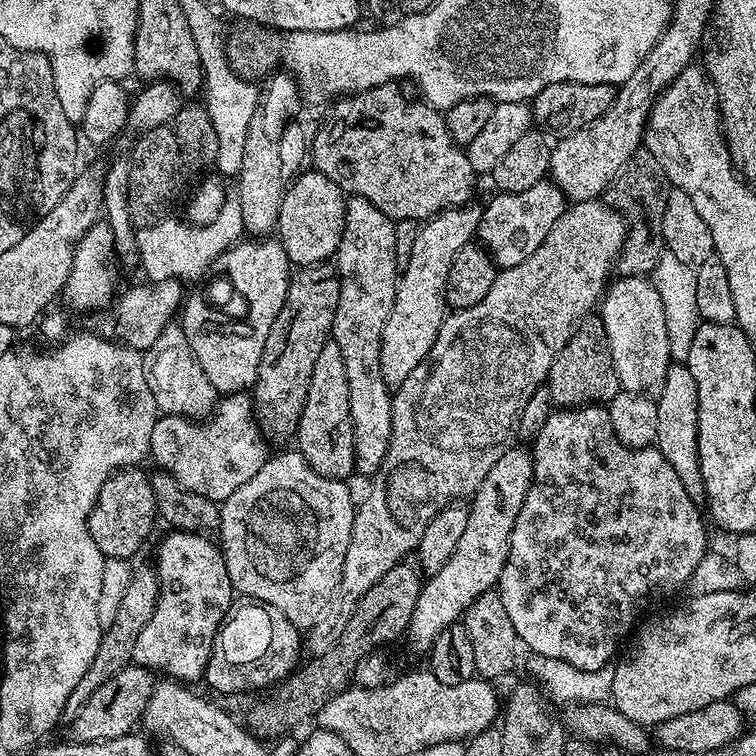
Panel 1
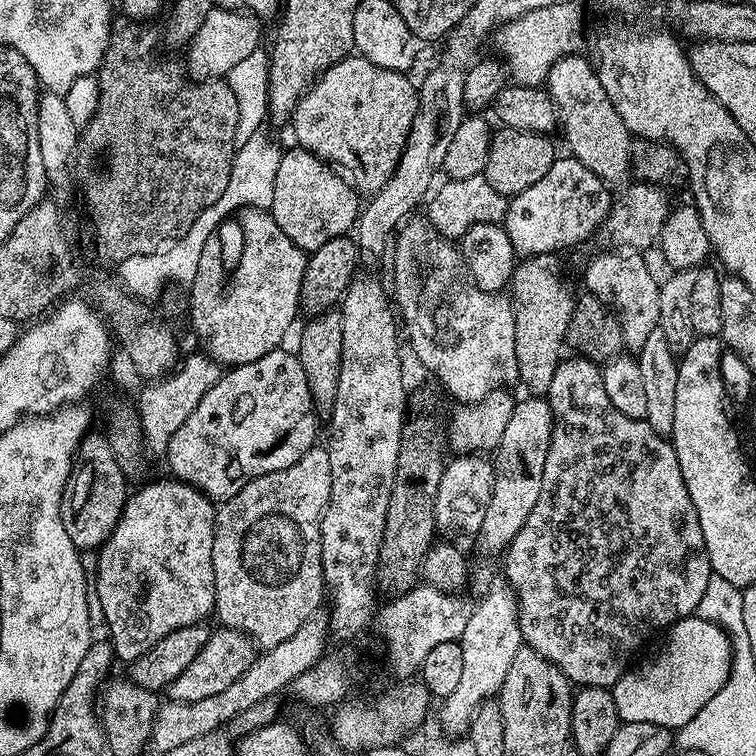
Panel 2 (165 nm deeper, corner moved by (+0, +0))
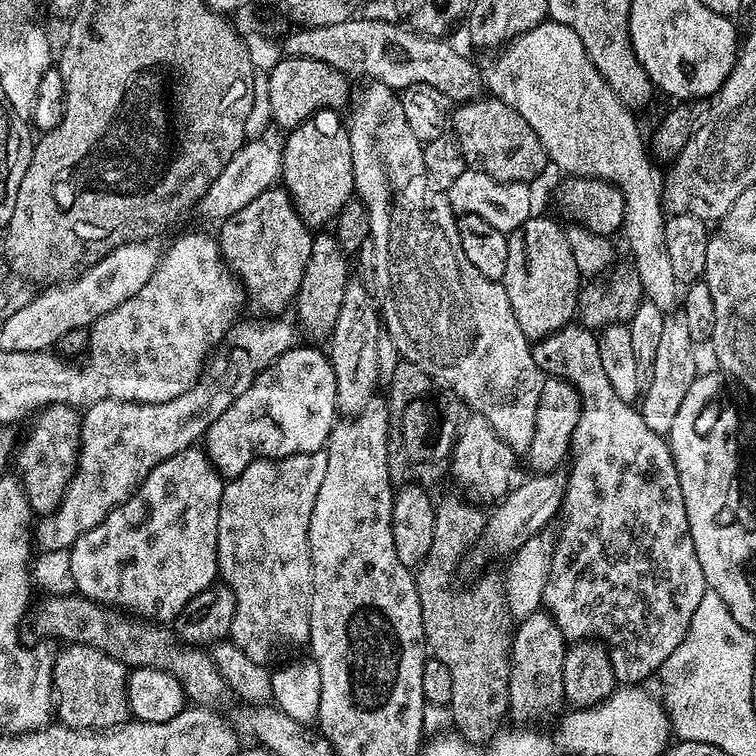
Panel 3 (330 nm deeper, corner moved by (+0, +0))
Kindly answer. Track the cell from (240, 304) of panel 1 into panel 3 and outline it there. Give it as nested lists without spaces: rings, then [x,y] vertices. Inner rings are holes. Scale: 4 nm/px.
[[[283,187],[267,188],[254,202],[242,206],[238,214],[230,214],[219,225],[218,243],[224,262],[232,269],[233,276],[240,281],[247,303],[253,304],[265,317],[276,318],[293,307],[298,290],[302,286],[302,274],[306,274],[306,262],[310,262],[313,233],[307,224],[300,220],[292,199]]]

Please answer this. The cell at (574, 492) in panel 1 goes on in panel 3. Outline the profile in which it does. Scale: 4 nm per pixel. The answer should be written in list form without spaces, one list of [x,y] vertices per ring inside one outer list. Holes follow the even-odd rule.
[[[579,322],[567,324],[558,331],[551,332],[543,340],[535,341],[532,344],[532,353],[534,362],[538,362],[545,377],[558,376],[570,382],[580,395],[578,426],[574,426],[574,438],[570,449],[572,469],[567,469],[566,472],[568,485],[564,491],[562,519],[559,521],[560,532],[558,531],[555,537],[553,560],[550,562],[549,577],[546,578],[543,607],[554,618],[554,622],[558,622],[558,630],[562,630],[565,641],[599,640],[608,649],[617,681],[624,686],[640,686],[648,682],[644,680],[650,679],[651,676],[653,679],[666,662],[666,658],[670,658],[670,654],[678,650],[678,646],[690,630],[692,619],[698,610],[698,602],[702,602],[702,594],[706,590],[702,566],[698,562],[698,554],[694,554],[694,538],[690,538],[690,522],[686,518],[686,502],[682,498],[682,486],[678,482],[678,470],[672,457],[672,447],[661,433],[650,430],[643,412],[635,403],[618,398],[617,392],[610,387],[606,369],[602,366],[602,357],[598,354],[598,335],[593,329],[585,328]]]

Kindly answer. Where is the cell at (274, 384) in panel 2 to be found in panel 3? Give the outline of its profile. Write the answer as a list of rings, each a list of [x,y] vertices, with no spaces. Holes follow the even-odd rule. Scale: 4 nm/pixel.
[[[297,346],[286,350],[286,354],[282,354],[282,358],[278,358],[266,370],[262,370],[254,378],[254,382],[250,386],[250,390],[246,390],[246,394],[242,394],[242,398],[234,398],[234,406],[230,406],[230,410],[226,410],[226,414],[222,414],[222,418],[218,418],[218,422],[214,422],[214,426],[210,426],[210,430],[204,436],[202,447],[207,452],[212,465],[217,468],[220,475],[225,478],[231,478],[242,474],[242,470],[246,470],[246,466],[250,466],[256,460],[280,460],[284,456],[293,456],[294,454],[306,454],[307,452],[321,451],[328,443],[328,435],[331,434],[332,428],[338,422],[338,409],[336,407],[336,383],[334,382],[334,366],[328,361],[327,351],[318,349],[316,346],[308,346],[312,348],[303,348]]]

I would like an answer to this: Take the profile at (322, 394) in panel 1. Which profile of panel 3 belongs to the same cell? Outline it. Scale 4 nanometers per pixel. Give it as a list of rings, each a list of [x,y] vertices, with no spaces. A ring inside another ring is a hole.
[[[320,230],[313,235],[310,262],[306,262],[306,274],[302,274],[302,286],[294,301],[299,331],[303,335],[305,332],[312,339],[309,341],[327,341],[331,337],[334,322],[338,322],[338,310],[342,310],[342,298],[346,294],[346,286],[350,279],[348,260],[349,253],[340,248],[331,231]]]

